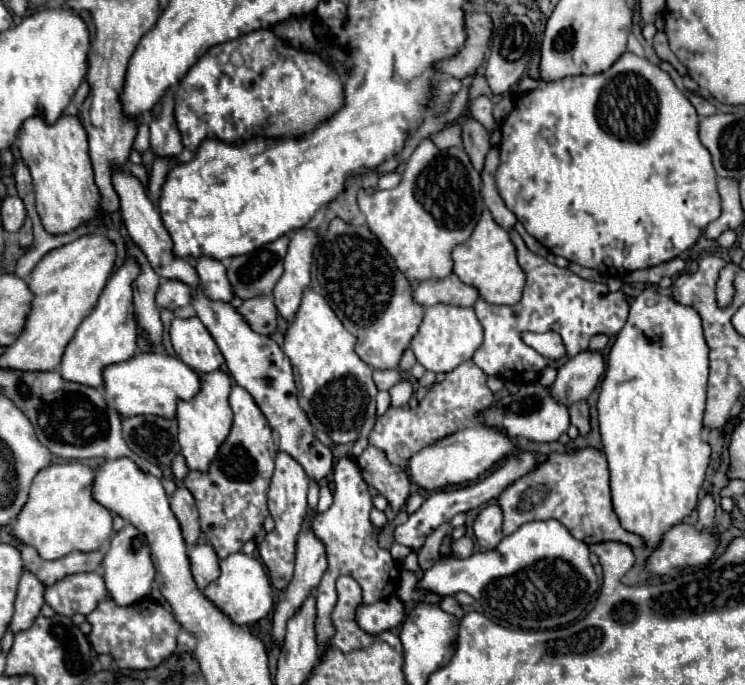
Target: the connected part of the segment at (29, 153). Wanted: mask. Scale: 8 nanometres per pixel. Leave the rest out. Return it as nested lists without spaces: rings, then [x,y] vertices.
[[[43,113],[23,121],[19,129],[19,151],[23,163],[29,167],[35,189],[35,205],[45,231],[69,233],[79,225],[97,219],[99,191],[91,177],[91,159],[87,149],[87,133],[75,115],[61,115],[49,125]]]

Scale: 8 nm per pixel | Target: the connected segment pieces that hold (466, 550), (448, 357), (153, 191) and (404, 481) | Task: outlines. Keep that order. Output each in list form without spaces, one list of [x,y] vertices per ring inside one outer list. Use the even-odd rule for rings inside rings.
[[[465,535],[451,545],[451,555],[453,557],[469,557],[473,553],[473,547],[475,547],[475,543]]]
[[[431,305],[425,309],[423,323],[417,335],[411,341],[411,349],[417,361],[433,373],[447,373],[457,365],[469,361],[477,347],[483,343],[483,327],[479,325],[473,307],[457,307],[457,305]]]
[[[157,157],[155,163],[153,163],[153,171],[151,171],[151,179],[149,179],[149,197],[155,203],[155,207],[157,207],[157,201],[159,201],[159,195],[161,195],[161,187],[163,187],[163,183],[167,179],[167,173],[169,173],[171,165],[173,163],[163,159],[163,157]]]
[[[369,445],[359,457],[359,467],[363,471],[365,481],[375,487],[391,505],[393,513],[399,513],[401,505],[407,501],[409,497],[409,475],[391,465],[385,457],[381,449],[375,449],[373,445]]]

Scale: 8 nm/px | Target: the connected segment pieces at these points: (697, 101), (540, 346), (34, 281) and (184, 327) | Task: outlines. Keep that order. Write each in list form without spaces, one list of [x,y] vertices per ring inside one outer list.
[[[687,93],[687,99],[689,99],[691,105],[697,109],[697,115],[699,115],[699,117],[707,117],[707,115],[713,115],[713,113],[717,111],[707,99],[703,99],[703,97],[697,95],[697,93]]]
[[[525,331],[525,333],[521,333],[521,339],[527,345],[531,345],[535,351],[543,353],[543,357],[547,357],[547,359],[563,357],[563,341],[555,331],[551,331],[551,333],[529,333],[529,331]]]
[[[93,233],[49,251],[35,265],[29,281],[29,289],[35,295],[31,313],[27,317],[21,337],[11,347],[7,347],[7,353],[3,353],[3,365],[7,365],[7,369],[23,369],[23,371],[59,369],[63,351],[71,341],[71,337],[75,335],[75,329],[97,305],[99,293],[103,291],[111,275],[115,255],[117,249],[113,241],[101,233]]]
[[[175,317],[169,333],[175,353],[193,371],[209,373],[223,365],[223,355],[199,317]]]

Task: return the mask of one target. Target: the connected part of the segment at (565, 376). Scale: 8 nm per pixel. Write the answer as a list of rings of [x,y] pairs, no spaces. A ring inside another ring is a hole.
[[[585,349],[567,359],[563,367],[559,367],[557,379],[551,387],[551,393],[559,397],[565,405],[587,399],[587,395],[595,389],[599,377],[605,371],[605,359],[601,351]]]

